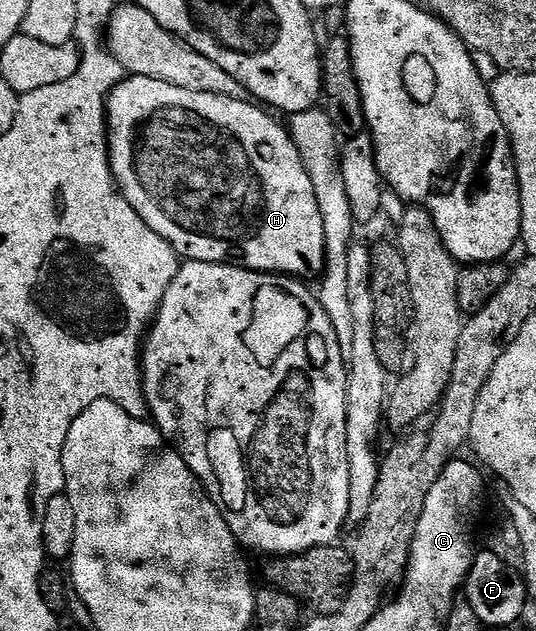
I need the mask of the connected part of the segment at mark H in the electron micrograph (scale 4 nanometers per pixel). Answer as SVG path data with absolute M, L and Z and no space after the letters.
M140 75L124 77L107 96L107 154L111 157L111 174L115 176L122 195L143 218L145 225L149 225L153 233L165 237L165 241L169 241L184 260L193 263L230 263L244 267L246 271L266 271L269 275L289 275L307 281L310 275L318 276L322 272L327 258L321 209L317 205L317 193L313 193L313 181L309 181L309 173L301 161L301 153L297 153L297 145L291 140L290 130L284 124L282 127L274 119L274 114L266 113L271 114L247 99L221 97L217 93L193 93L193 89L181 89L177 85L153 81Z

